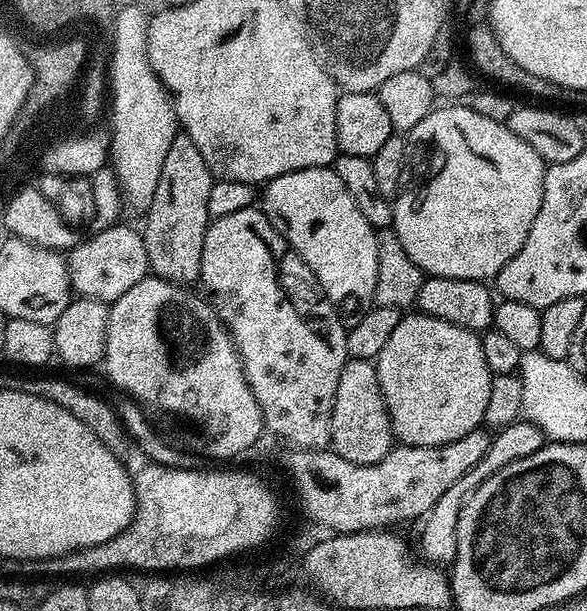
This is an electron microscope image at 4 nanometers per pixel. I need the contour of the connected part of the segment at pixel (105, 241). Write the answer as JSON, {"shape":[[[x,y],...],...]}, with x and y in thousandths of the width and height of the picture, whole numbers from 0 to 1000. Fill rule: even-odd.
{"shape":[[[206,368],[167,375],[167,383],[158,383],[140,396],[136,391],[116,411],[118,465],[126,483],[191,498],[203,484],[210,484],[210,478],[216,478],[216,471],[230,471],[230,465],[237,465],[237,458],[256,447],[242,378]]]}

